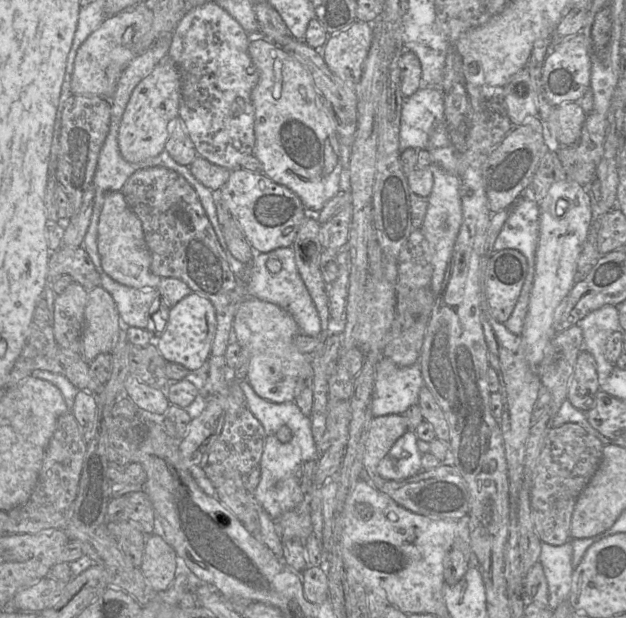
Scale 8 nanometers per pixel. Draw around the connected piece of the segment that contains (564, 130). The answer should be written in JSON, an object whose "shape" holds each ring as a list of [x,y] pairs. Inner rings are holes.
{"shape":[[[566,102],[555,106],[545,124],[559,145],[571,145],[580,138],[586,115],[577,102]]]}

